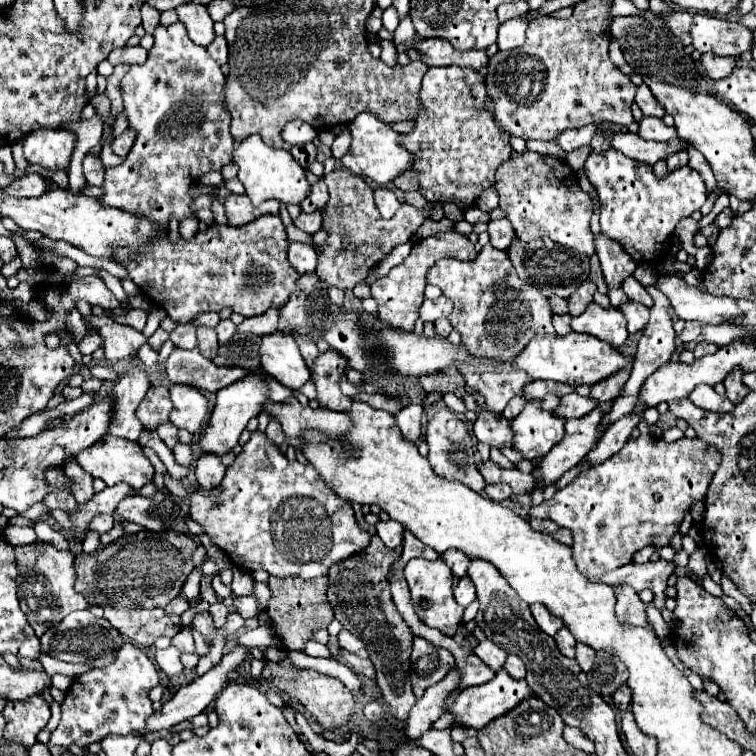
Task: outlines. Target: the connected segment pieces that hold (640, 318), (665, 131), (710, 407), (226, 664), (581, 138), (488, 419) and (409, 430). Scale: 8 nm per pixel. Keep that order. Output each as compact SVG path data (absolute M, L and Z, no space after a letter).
M630 301L630 303L622 305L620 311L622 311L624 317L628 319L628 331L630 331L630 333L638 333L638 331L642 331L642 329L646 327L648 315L650 315L650 313L648 313L648 307Z
M642 117L642 121L638 123L638 137L646 141L664 141L672 135L676 135L676 129L666 127L664 121L658 117Z
M700 385L696 391L692 391L692 397L688 397L696 407L706 409L706 411L718 411L718 413L728 413L734 409L734 403L730 403L726 397L718 395L714 387Z
M238 645L232 653L228 653L228 655L222 657L220 665L216 665L214 669L210 669L206 675L194 679L190 685L178 689L178 693L176 693L170 701L166 701L158 713L152 713L152 715L146 719L144 729L140 729L138 733L140 733L140 735L146 735L146 733L152 733L152 731L170 729L170 727L174 727L174 725L178 725L178 723L182 723L182 721L186 721L186 719L192 719L192 717L196 717L198 713L206 711L206 707L216 699L216 695L228 685L226 673L228 673L228 671L234 671L234 669L240 669L240 663L242 663L244 659L246 659L246 649Z
M590 124L580 129L571 129L561 133L555 142L566 152L571 152L589 144L599 125Z
M482 411L474 423L474 435L478 441L488 443L490 447L500 447L500 445L512 445L512 431L510 423L504 417L494 417L492 413Z
M406 405L400 413L394 415L402 437L406 441L410 441L410 443L416 443L420 439L420 435L422 435L422 427L420 427L422 411L424 411L422 405Z

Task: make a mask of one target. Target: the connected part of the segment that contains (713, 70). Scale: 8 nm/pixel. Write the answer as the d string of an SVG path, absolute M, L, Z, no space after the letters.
M704 53L702 55L702 63L706 67L706 73L718 81L718 79L724 79L724 77L730 77L732 71L736 69L736 61L732 57L718 57L718 55L708 55Z

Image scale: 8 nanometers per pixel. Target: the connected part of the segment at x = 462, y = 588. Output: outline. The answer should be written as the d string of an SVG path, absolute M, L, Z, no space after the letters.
M464 575L458 585L454 587L454 597L456 601L462 605L462 607L468 607L474 599L476 599L476 589L474 589L474 583L470 581L468 575Z

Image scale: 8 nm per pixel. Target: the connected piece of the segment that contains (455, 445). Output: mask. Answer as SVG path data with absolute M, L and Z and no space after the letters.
M440 407L434 417L430 419L428 427L426 427L426 443L430 447L428 451L428 461L432 465L432 469L444 477L444 479L450 479L450 481L458 481L458 483L464 483L466 487L470 487L472 491L476 493L482 493L486 483L482 479L482 475L478 473L476 469L476 459L474 459L474 443L472 443L472 437L468 433L468 427L466 423L456 415L452 413L450 409L446 407Z

